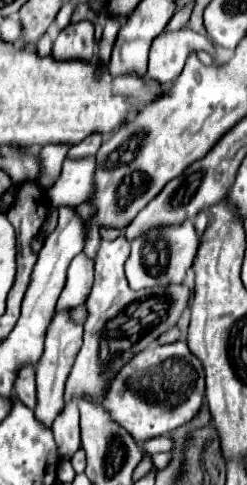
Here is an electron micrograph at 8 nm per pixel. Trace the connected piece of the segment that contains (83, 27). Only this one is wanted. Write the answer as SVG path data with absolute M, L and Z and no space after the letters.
M88 20L68 24L64 30L60 30L52 56L58 60L92 60L94 52L94 24Z

